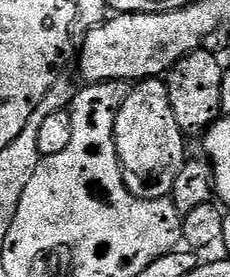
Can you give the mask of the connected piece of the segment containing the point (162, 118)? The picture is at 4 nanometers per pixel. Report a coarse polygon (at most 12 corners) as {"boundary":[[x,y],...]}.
{"boundary":[[163,78],[139,80],[114,137],[126,189],[166,199],[185,132]]}

